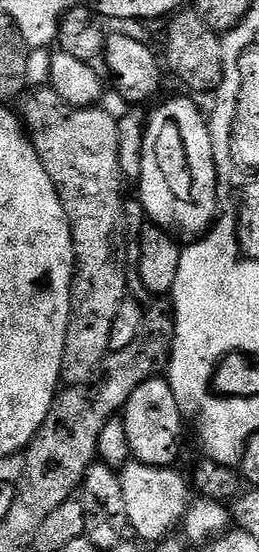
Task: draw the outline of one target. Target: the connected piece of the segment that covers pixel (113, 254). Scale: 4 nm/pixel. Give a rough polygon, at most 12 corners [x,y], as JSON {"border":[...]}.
{"border":[[51,87],[22,123],[76,251],[60,378],[87,384],[129,295],[118,120]]}

